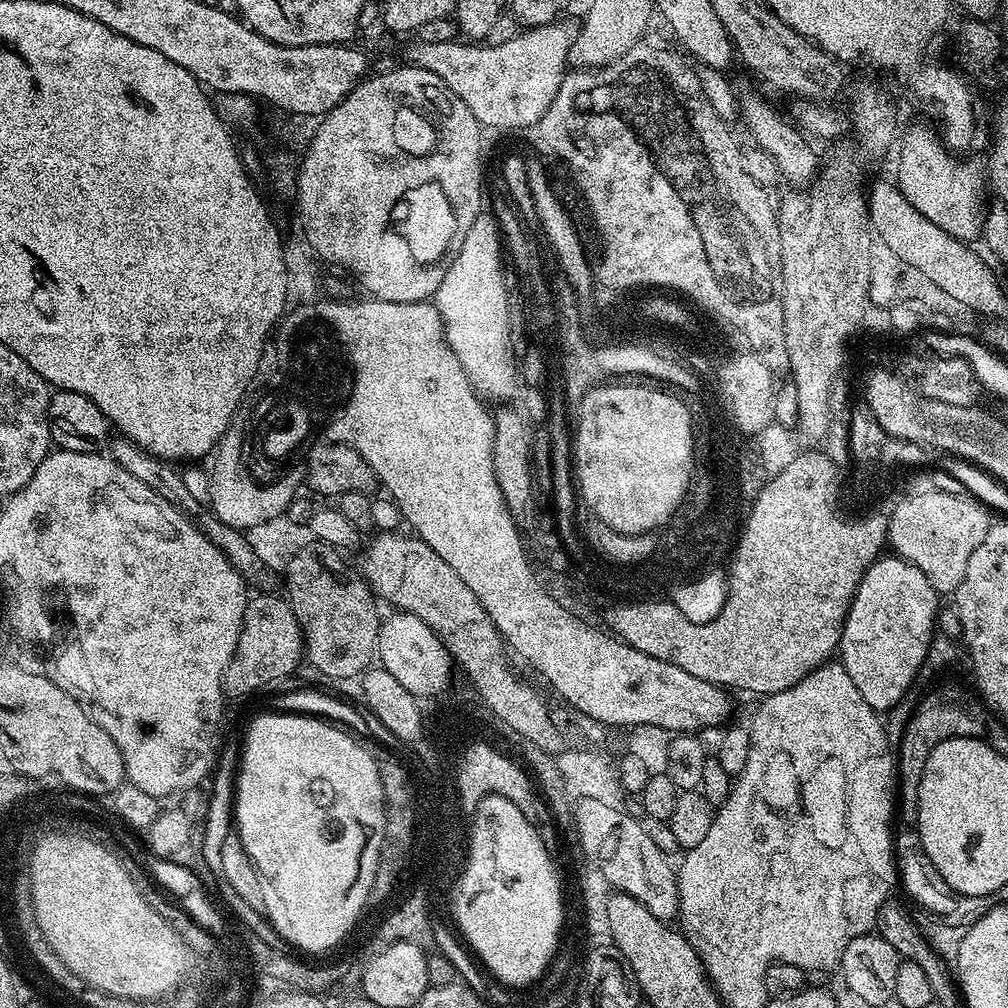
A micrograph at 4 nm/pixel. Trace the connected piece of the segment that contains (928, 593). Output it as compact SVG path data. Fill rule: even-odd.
M895 554L881 555L880 559L875 560L864 572L862 582L858 586L858 590L854 594L854 598L850 602L850 610L846 614L846 622L842 630L842 638L838 649L839 663L843 664L846 674L850 674L850 679L854 681L854 686L858 686L858 694L862 694L862 698L866 698L866 702L878 714L884 714L887 708L892 708L904 695L908 692L908 687L913 683L917 683L921 668L924 667L924 659L928 653L928 647L932 641L934 633L937 631L936 614L938 611L938 593L930 586L930 582L926 582L926 574L922 574L922 570L918 570L918 566L914 566L910 562L900 559Z

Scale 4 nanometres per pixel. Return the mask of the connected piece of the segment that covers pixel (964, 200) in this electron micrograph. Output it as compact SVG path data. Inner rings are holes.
M916 124L905 136L903 133L902 143L899 145L900 165L896 168L895 183L919 214L924 214L935 226L942 226L946 234L972 242L972 239L975 236L977 239L982 232L980 191L984 188L984 180L980 177L980 168L976 164L963 164L962 161L955 160L960 158L950 154L937 129L932 128Z

